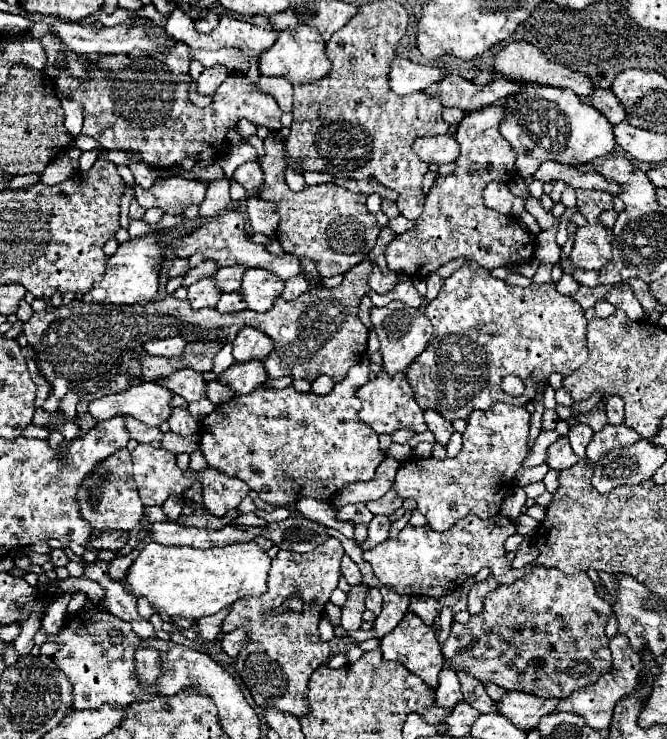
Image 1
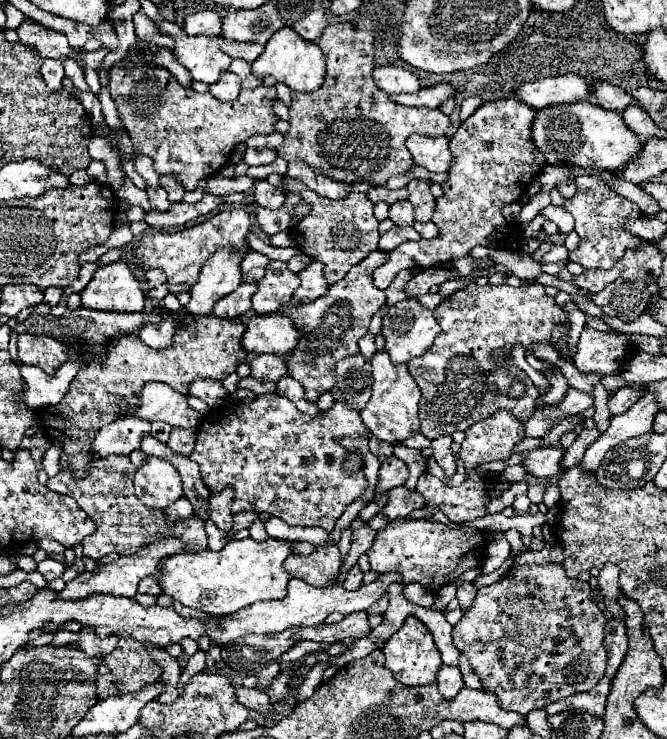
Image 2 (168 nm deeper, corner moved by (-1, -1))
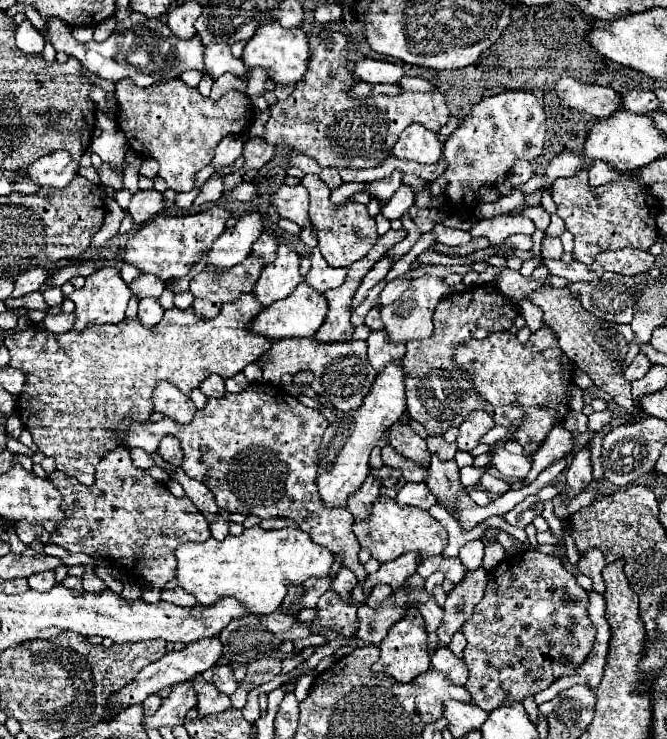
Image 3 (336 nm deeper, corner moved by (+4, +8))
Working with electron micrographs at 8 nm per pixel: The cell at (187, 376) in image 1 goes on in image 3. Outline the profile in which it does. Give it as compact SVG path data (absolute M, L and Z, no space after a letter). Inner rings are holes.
M209 375L199 389L207 395L207 397L223 397L225 395L225 381L219 375Z

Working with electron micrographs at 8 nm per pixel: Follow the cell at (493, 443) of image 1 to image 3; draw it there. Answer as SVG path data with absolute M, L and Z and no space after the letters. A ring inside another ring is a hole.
M473 411L467 415L467 419L459 427L459 437L457 437L457 447L461 451L471 451L479 445L479 439L495 427L495 421L487 411Z

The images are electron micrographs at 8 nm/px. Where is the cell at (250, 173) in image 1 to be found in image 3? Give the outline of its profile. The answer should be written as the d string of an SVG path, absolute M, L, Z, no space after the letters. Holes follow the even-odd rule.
M277 185L275 191L271 193L271 205L279 211L281 219L289 219L299 227L309 227L309 215L307 215L309 195L305 187Z

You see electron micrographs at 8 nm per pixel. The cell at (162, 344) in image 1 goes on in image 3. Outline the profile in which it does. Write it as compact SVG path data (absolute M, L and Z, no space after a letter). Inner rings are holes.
M145 297L139 301L139 321L143 327L153 327L161 321L163 317L163 307L155 297Z

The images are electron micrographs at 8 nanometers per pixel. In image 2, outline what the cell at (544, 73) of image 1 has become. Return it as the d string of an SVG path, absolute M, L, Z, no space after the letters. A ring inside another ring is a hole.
M592 82L594 92L592 92L592 104L598 104L606 110L626 110L632 104L638 104L630 94L626 94L622 88L612 86L608 82Z

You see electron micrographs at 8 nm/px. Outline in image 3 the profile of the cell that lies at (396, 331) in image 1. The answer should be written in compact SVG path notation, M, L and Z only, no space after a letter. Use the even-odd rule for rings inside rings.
M423 275L421 279L413 279L409 289L401 295L399 301L381 307L381 321L385 325L385 331L393 343L407 343L407 341L417 341L425 339L433 331L433 311L437 303L451 293L451 287L443 283L439 277L429 277Z

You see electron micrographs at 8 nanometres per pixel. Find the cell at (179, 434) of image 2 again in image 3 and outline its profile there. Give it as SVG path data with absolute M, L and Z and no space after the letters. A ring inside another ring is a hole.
M165 435L159 445L159 455L171 465L181 465L183 449L179 447L179 439L175 439L175 435Z

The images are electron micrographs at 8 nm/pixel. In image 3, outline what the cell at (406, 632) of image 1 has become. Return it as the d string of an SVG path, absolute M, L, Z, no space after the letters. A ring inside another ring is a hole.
M407 609L407 615L403 619L399 619L399 623L395 623L387 637L381 641L379 645L381 649L381 657L379 661L373 665L375 671L383 671L391 677L395 677L399 683L407 683L411 679L415 679L417 675L425 673L429 669L429 647L427 647L427 631L425 631L425 621L421 617L421 613L417 609Z

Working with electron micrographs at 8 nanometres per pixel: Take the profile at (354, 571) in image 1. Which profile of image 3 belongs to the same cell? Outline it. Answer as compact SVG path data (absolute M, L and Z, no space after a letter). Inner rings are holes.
M341 567L339 573L337 573L337 577L333 579L333 585L331 585L331 587L333 587L345 601L353 603L353 599L349 597L349 593L351 593L351 589L355 587L355 583L357 583L355 573L353 573L351 569L347 569L347 567Z

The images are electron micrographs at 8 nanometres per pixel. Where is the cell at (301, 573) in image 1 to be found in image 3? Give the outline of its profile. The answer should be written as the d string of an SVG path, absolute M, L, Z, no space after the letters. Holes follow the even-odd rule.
M179 587L161 591L161 599L167 603L183 607L192 607L197 604L195 597L189 595L186 591L181 591Z

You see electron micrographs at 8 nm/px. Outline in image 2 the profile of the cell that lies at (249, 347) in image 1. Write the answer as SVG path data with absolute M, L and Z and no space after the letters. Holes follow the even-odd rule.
M274 312L268 316L252 316L246 324L246 334L242 338L244 350L252 356L258 354L290 354L302 332L284 314Z

